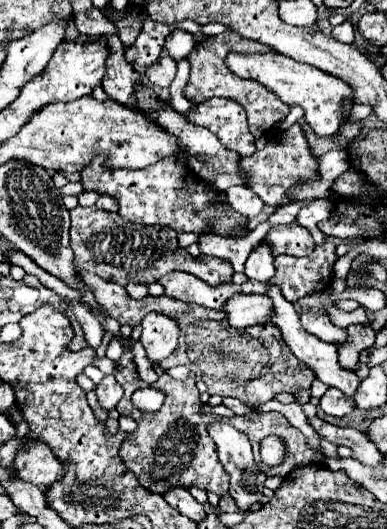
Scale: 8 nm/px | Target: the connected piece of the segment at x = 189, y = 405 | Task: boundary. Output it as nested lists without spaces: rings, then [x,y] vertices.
[[[124,347],[124,353],[122,357],[116,361],[116,371],[114,371],[114,377],[116,381],[122,385],[124,389],[124,397],[120,399],[120,403],[116,405],[118,413],[120,415],[130,415],[136,423],[138,423],[138,429],[122,443],[120,447],[120,459],[124,461],[124,465],[138,477],[138,481],[152,493],[164,493],[168,491],[168,487],[188,487],[188,485],[196,485],[200,489],[210,489],[218,495],[224,495],[228,493],[228,473],[222,469],[222,463],[218,461],[216,457],[216,445],[212,443],[212,439],[208,437],[208,423],[210,423],[210,417],[212,415],[204,415],[200,413],[200,401],[198,401],[198,389],[194,385],[194,379],[192,377],[186,377],[186,379],[174,379],[170,375],[166,377],[160,377],[156,383],[148,385],[152,389],[158,389],[166,395],[164,399],[164,405],[154,411],[154,413],[146,413],[146,411],[138,411],[134,405],[132,405],[132,393],[136,389],[142,387],[142,379],[138,377],[138,371],[136,371],[136,365],[134,365],[134,353],[130,351],[130,347]]]

